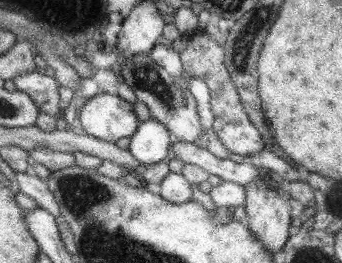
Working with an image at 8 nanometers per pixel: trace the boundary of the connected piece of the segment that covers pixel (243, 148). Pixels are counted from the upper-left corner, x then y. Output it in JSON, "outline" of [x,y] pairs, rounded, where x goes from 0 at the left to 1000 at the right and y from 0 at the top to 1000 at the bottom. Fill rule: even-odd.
{"outline":[[[576,106],[558,129],[544,133],[553,144],[553,167],[529,194],[526,221],[538,266],[564,297],[576,297],[611,335],[617,357],[617,426],[623,426],[623,487],[640,532],[675,578],[675,586],[719,593],[751,589],[775,563],[772,532],[731,464],[728,441],[716,430],[716,411],[705,399],[705,376],[693,361],[693,335],[652,240],[652,179],[643,163],[629,163],[617,141],[617,194],[605,194],[599,163],[599,118]]]}

